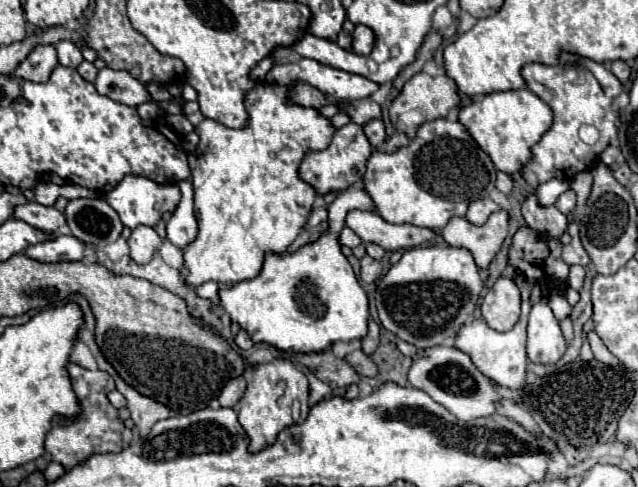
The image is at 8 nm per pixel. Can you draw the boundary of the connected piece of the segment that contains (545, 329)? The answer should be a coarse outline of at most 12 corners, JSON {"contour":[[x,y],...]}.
{"contour":[[544,303],[532,305],[528,359],[556,363],[566,351],[558,319]]}

